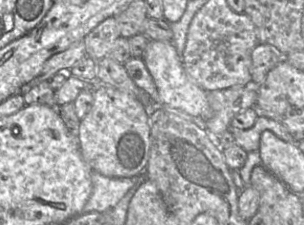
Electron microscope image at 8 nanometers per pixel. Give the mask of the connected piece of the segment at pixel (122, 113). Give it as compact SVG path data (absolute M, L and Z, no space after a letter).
M112 86L93 91L93 103L81 119L78 144L93 171L108 177L132 177L144 173L150 149L149 110L136 98Z

